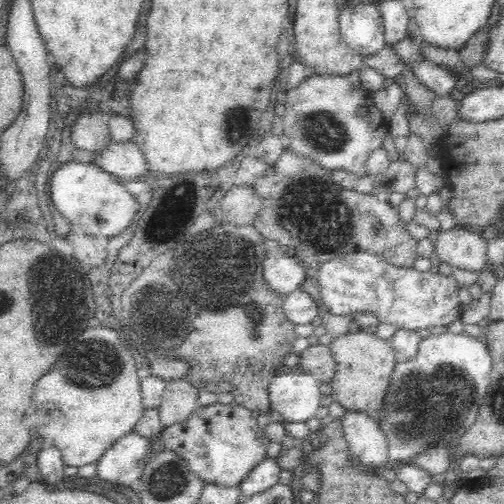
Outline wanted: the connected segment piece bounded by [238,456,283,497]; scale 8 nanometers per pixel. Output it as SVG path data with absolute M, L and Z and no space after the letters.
M267 456L252 468L252 472L249 472L248 476L245 476L244 480L238 484L238 487L242 489L242 496L247 497L251 494L258 494L274 486L278 482L282 470L278 457L271 458Z

